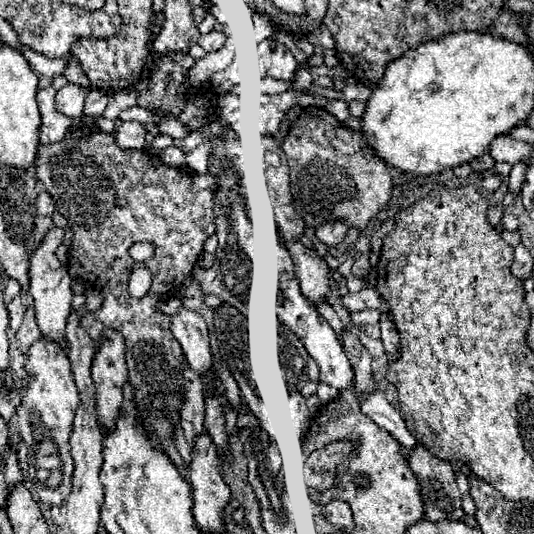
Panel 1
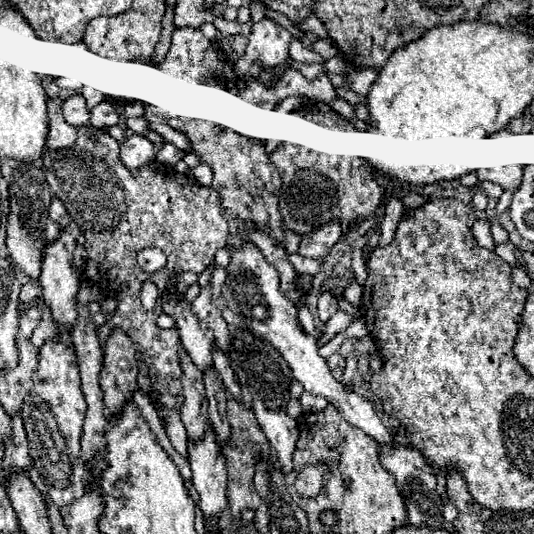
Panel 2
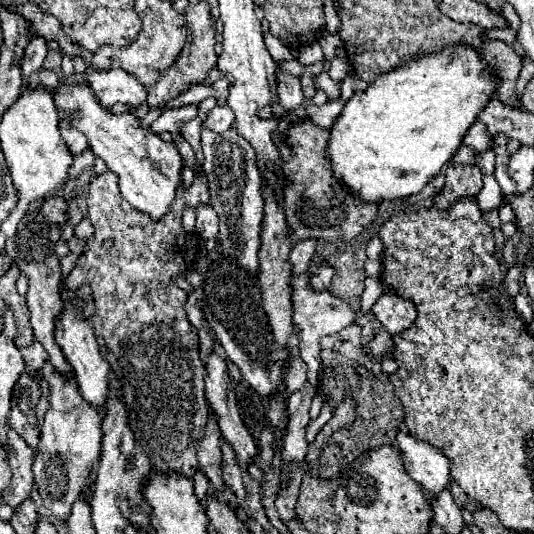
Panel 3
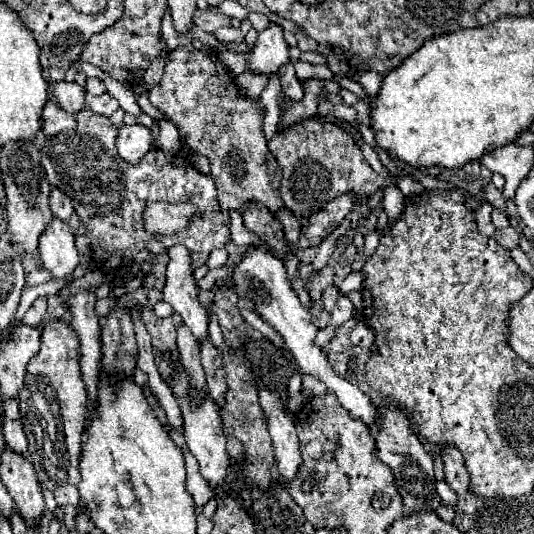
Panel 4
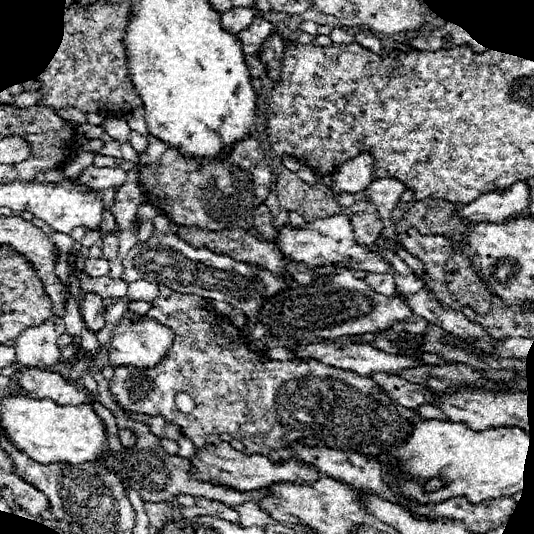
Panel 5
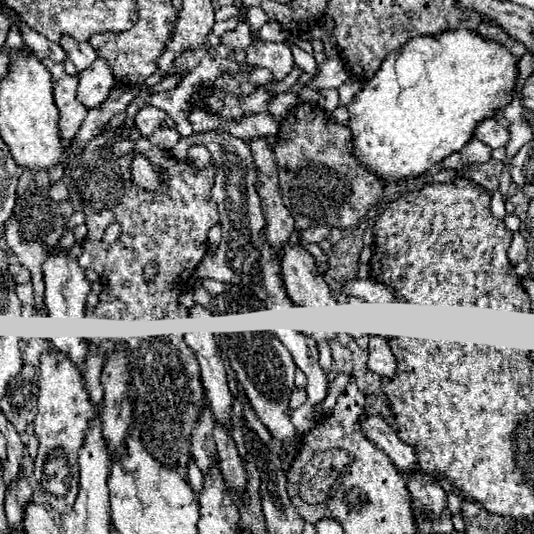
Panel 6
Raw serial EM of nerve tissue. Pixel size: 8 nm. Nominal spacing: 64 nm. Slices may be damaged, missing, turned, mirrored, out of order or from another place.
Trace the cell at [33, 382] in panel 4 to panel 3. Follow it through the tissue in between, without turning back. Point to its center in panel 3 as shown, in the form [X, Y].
[64, 467]

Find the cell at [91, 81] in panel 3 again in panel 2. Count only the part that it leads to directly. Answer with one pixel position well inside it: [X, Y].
[76, 112]

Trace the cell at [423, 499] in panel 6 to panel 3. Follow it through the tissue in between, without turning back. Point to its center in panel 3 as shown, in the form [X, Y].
[446, 517]

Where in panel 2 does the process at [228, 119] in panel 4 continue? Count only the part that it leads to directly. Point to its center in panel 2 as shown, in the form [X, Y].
[194, 71]

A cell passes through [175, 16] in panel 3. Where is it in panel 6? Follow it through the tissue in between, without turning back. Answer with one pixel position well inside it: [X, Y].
[132, 55]

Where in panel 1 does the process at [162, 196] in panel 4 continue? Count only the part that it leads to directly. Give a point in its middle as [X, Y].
[114, 198]

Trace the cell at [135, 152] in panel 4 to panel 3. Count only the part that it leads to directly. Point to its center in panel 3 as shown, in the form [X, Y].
[170, 121]

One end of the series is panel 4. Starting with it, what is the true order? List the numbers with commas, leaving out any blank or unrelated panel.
4, 2, 1, 6, 5, 3

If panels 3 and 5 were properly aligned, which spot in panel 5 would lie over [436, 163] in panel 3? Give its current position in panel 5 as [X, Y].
[238, 71]

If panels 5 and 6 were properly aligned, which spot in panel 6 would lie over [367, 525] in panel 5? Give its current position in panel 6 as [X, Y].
[70, 468]

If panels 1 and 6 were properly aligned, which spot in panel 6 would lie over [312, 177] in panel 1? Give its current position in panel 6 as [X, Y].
[304, 174]

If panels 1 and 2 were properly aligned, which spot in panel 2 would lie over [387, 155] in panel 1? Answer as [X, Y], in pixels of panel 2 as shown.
[377, 168]

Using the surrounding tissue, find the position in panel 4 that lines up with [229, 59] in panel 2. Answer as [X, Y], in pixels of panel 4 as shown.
[226, 74]

